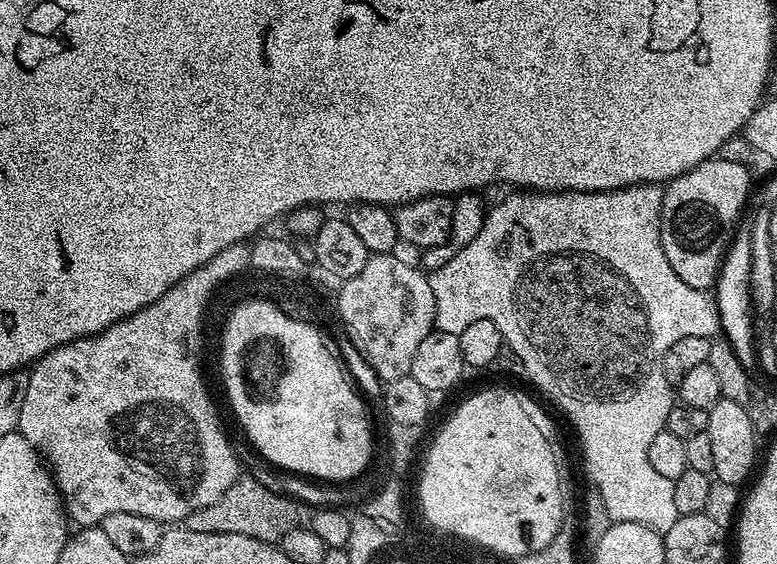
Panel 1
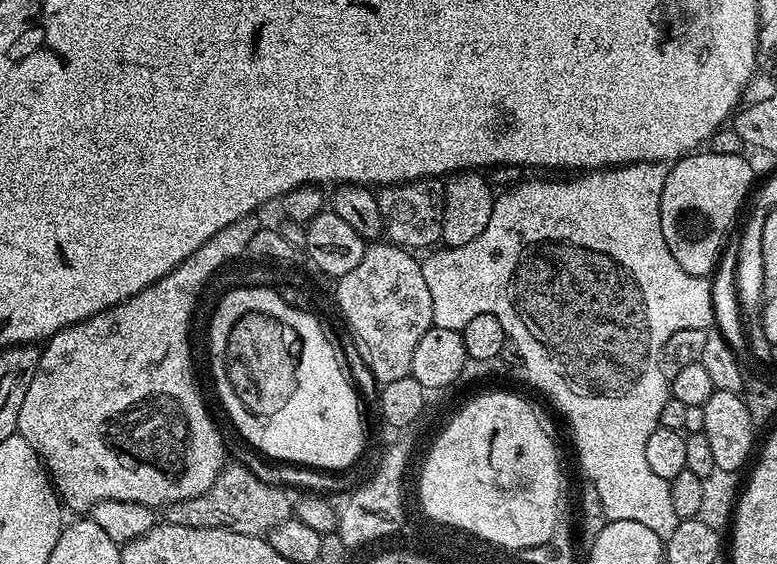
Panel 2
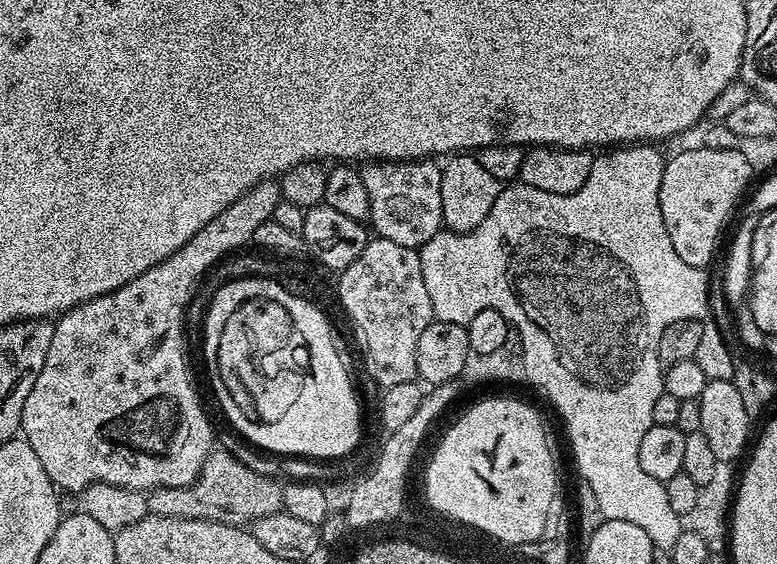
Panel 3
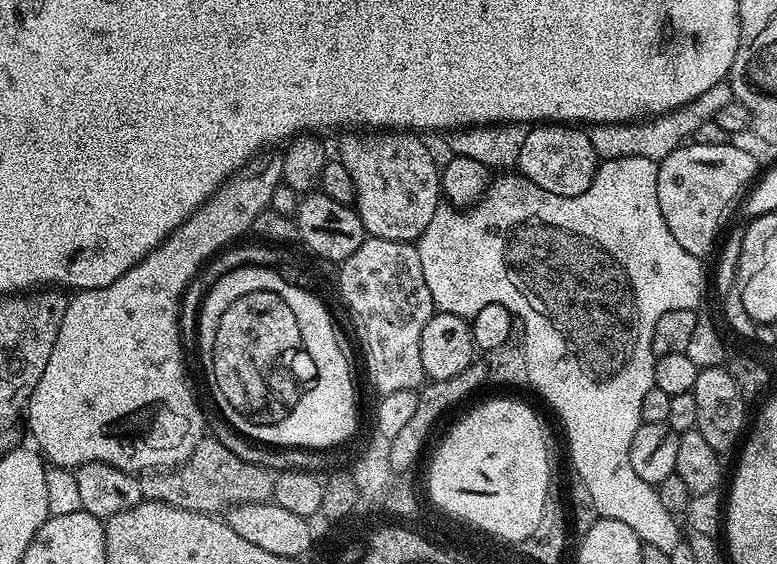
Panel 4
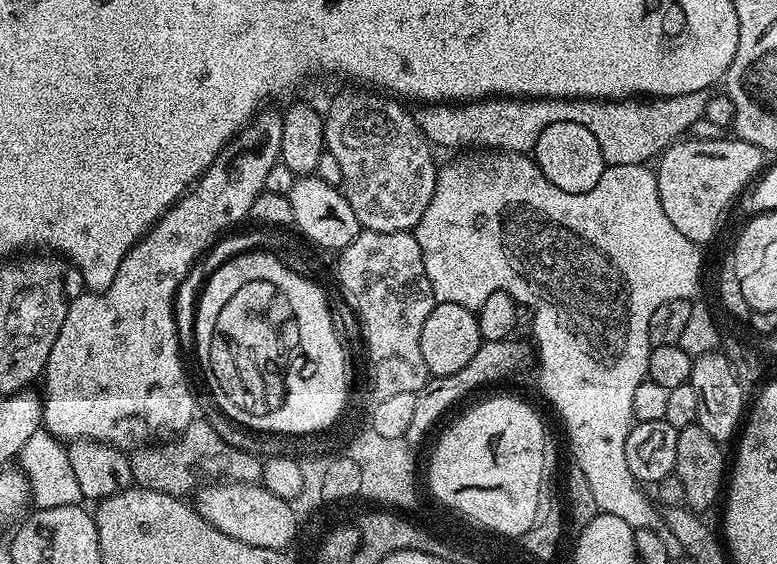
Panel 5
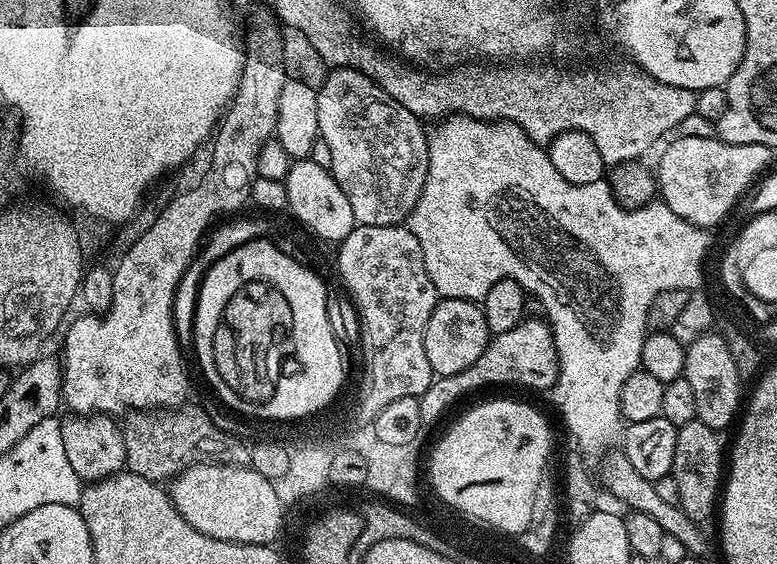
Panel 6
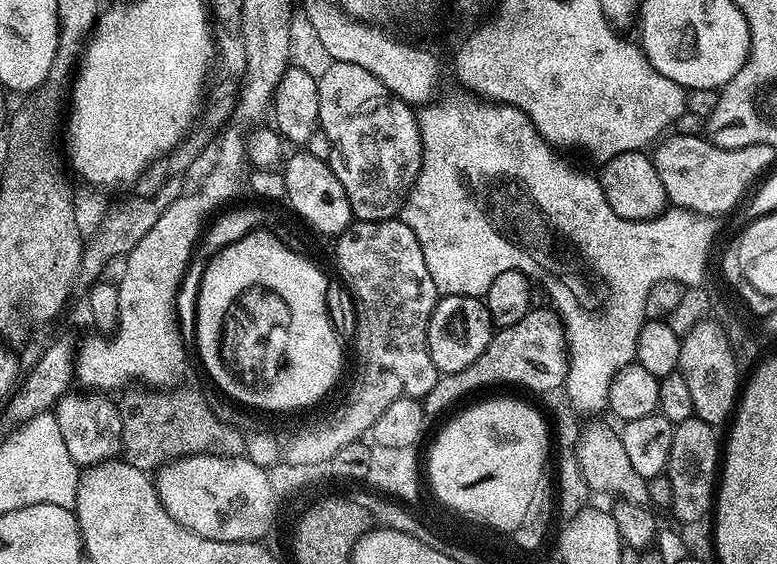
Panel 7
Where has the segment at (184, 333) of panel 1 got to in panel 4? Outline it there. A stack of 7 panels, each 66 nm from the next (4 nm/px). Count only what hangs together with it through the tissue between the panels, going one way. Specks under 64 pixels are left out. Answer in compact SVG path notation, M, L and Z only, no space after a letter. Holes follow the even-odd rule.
M272 150L239 169L153 252L126 270L118 282L77 291L69 299L66 314L62 314L62 326L58 326L58 338L54 338L50 359L46 361L46 370L42 370L42 378L38 378L38 386L34 386L26 405L28 428L36 439L35 447L49 465L75 470L83 464L102 462L123 472L152 474L157 470L178 468L194 454L200 441L205 439L206 423L184 373L186 353L180 344L181 300L196 273L216 253L247 237L254 218L269 208L274 190L284 178L283 161L283 155Z

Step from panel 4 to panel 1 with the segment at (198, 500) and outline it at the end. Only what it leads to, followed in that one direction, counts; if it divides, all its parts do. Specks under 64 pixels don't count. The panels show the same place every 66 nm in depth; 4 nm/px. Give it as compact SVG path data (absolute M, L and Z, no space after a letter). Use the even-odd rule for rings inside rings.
M249 474L241 475L240 479L218 498L212 506L206 506L202 511L190 514L186 527L198 530L202 534L246 534L250 538L267 540L269 542L283 541L286 534L295 528L310 528L314 524L313 509L305 503L300 503L282 493L275 493L255 480Z

